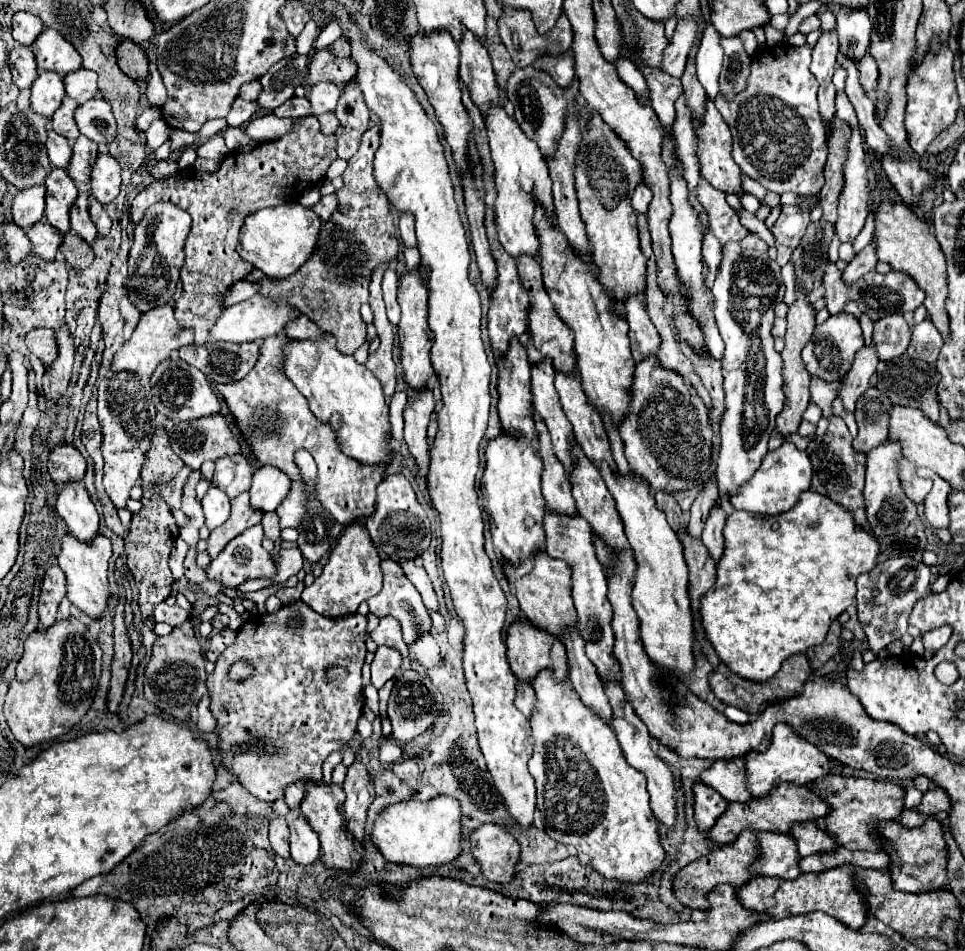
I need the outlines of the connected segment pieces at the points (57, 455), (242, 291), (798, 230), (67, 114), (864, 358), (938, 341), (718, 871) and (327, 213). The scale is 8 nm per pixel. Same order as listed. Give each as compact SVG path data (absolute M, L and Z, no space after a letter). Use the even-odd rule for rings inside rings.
M61 443L51 449L49 453L49 475L55 483L65 483L71 479L83 479L85 477L85 459L83 455L67 443Z
M237 281L229 287L229 291L225 293L225 297L221 297L221 305L223 307L229 307L229 305L235 305L239 301L245 301L247 297L255 295L255 283L249 283L249 281Z
M783 205L781 215L775 221L775 225L769 229L775 235L775 247L777 247L777 263L783 267L793 249L799 245L801 237L805 235L805 229L809 225L809 211L799 211L793 205Z
M63 97L61 107L59 107L59 109L55 111L55 115L51 117L51 127L53 127L53 131L59 133L59 135L63 135L63 137L67 137L71 143L81 135L79 129L77 129L77 123L75 123L75 119L73 119L75 109L77 109L75 99Z
M867 345L865 349L861 349L857 353L851 371L843 377L843 383L839 387L839 399L843 401L845 411L849 411L849 413L855 411L857 399L869 389L869 379L875 373L877 363L879 363L879 359L871 345Z
M925 319L923 323L913 327L913 335L911 335L907 353L913 359L923 359L927 363L935 363L941 345L943 345L943 337L935 329L935 325L929 319Z
M741 831L739 837L733 843L727 843L723 847L715 847L701 859L685 865L673 879L673 891L677 899L687 905L689 909L707 909L707 891L711 887L717 887L719 883L729 883L733 887L741 887L749 877L749 865L757 859L757 843L755 843L755 833L753 831Z
M327 195L327 197L321 197L317 205L311 207L311 211L315 211L315 215L319 215L319 219L327 221L331 217L331 211L335 211L337 203L335 203L335 195Z

